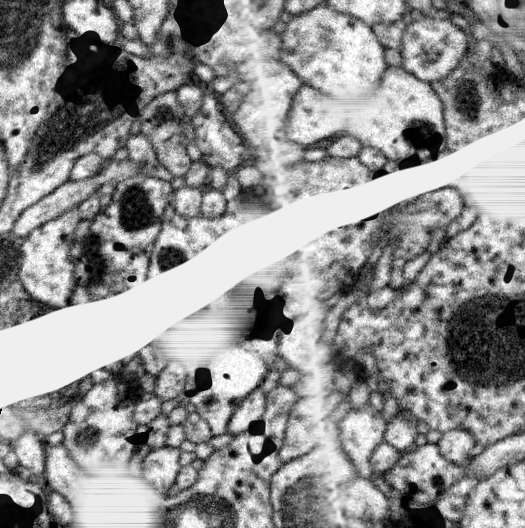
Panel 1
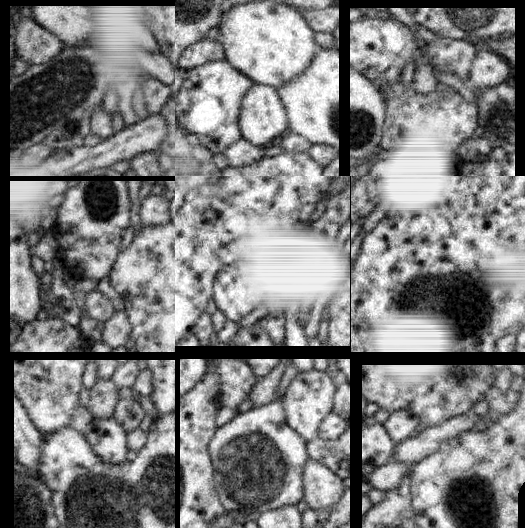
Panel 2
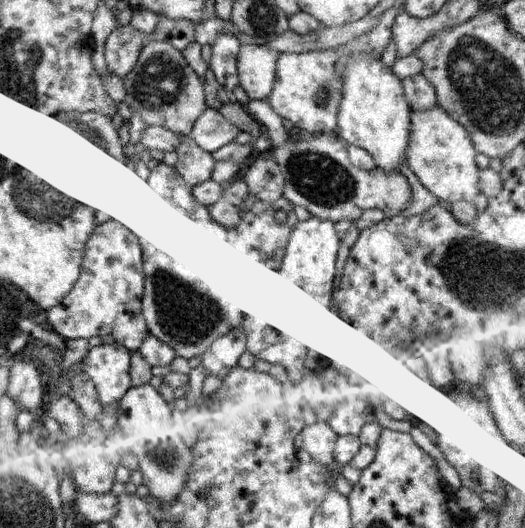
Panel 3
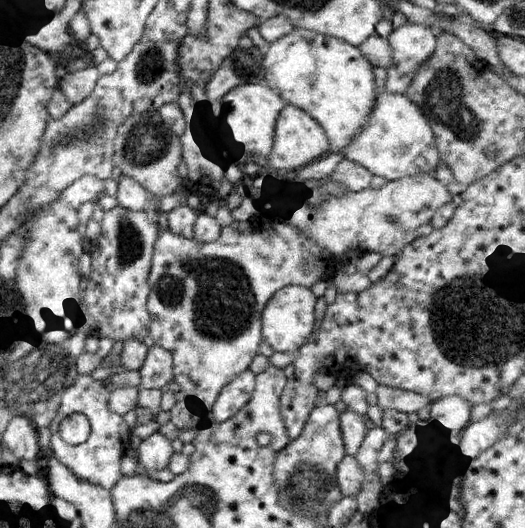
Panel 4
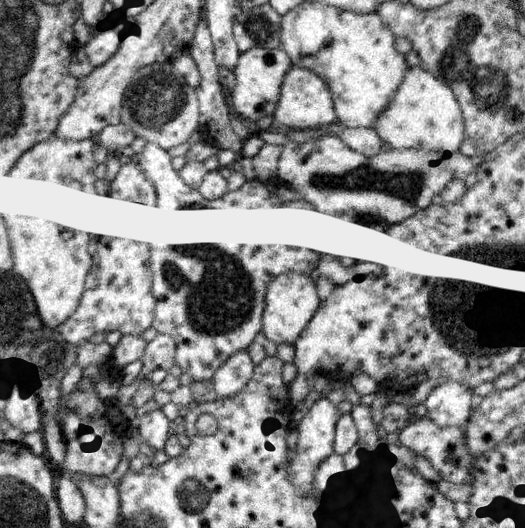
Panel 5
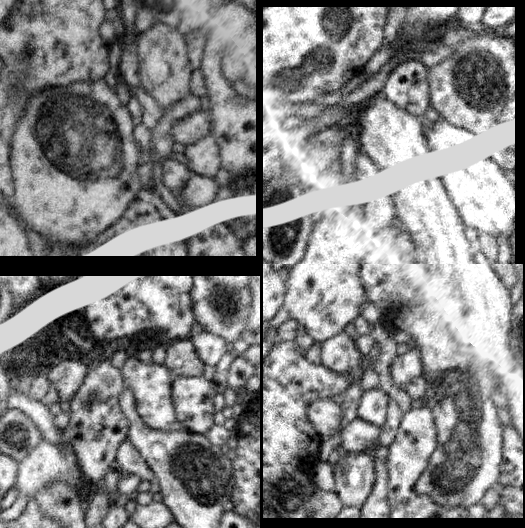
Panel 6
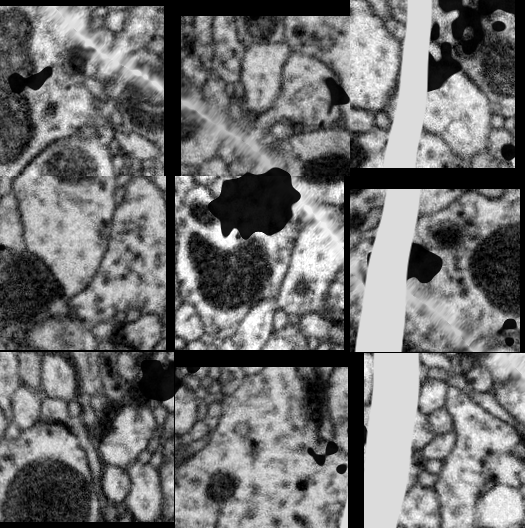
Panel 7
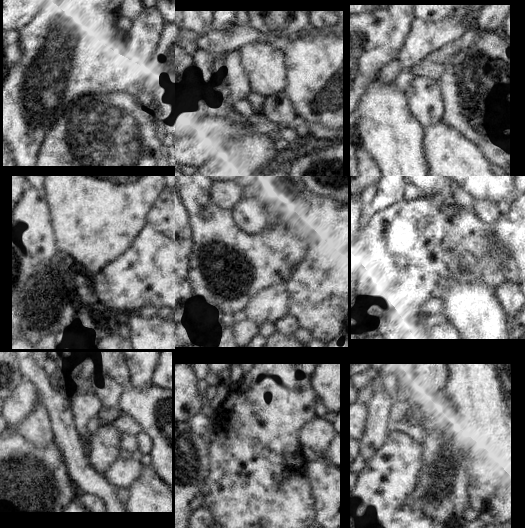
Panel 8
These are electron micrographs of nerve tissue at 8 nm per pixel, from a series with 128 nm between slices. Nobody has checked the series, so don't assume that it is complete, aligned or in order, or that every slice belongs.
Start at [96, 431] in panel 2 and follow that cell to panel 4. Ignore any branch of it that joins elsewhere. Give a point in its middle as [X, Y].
[155, 452]

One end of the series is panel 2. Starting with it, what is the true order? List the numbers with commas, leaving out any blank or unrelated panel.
2, 1, 4, 5, 7, 3, 8, 6

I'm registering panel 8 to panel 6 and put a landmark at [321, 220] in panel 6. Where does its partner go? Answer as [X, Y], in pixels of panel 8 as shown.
[321, 195]

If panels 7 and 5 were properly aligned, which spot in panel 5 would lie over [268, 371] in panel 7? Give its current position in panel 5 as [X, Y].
[245, 390]

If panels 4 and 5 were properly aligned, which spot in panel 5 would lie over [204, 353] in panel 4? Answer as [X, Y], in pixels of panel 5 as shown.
[203, 339]

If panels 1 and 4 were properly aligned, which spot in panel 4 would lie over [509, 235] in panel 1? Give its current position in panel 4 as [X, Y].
[488, 217]

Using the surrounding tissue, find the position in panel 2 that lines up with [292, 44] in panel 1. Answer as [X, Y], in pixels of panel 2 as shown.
[237, 40]

